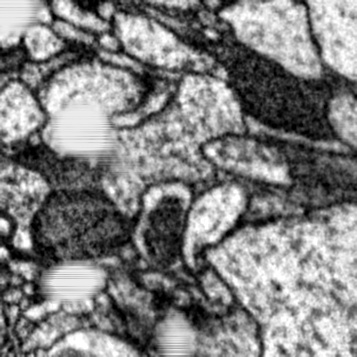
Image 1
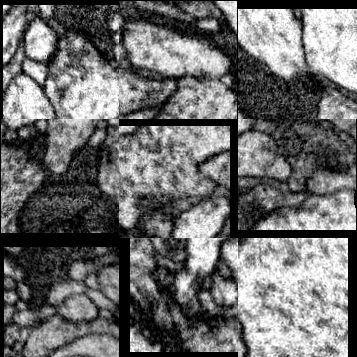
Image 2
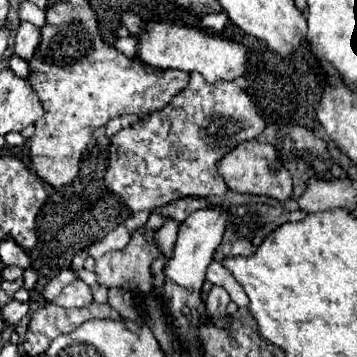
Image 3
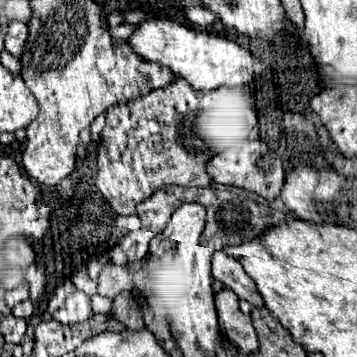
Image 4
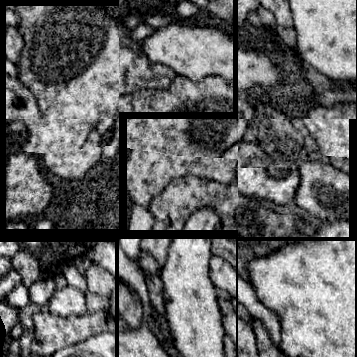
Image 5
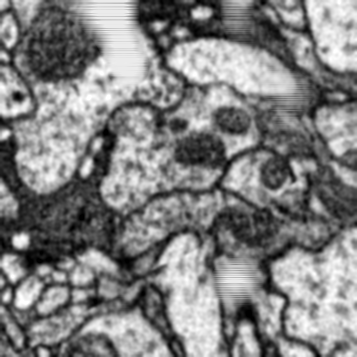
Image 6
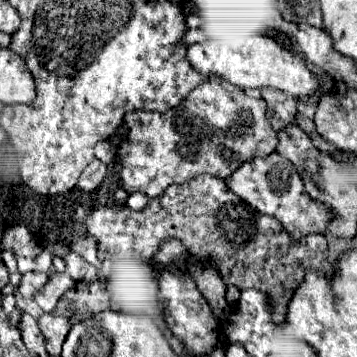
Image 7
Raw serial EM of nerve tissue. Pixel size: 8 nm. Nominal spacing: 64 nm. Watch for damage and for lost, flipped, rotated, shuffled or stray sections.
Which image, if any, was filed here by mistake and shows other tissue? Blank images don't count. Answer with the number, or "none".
none

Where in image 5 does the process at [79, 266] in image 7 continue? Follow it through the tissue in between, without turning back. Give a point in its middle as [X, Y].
[98, 280]

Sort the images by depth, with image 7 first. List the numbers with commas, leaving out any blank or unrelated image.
7, 6, 5, 4, 3, 2, 1

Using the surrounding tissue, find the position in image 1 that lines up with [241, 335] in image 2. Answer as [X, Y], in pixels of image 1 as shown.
[259, 330]

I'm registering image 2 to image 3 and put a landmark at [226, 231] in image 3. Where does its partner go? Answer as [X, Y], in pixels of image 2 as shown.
[218, 230]

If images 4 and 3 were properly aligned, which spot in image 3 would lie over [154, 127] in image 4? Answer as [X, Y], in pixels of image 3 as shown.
[174, 132]

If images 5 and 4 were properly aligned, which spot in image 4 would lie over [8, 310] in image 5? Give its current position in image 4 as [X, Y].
[10, 321]

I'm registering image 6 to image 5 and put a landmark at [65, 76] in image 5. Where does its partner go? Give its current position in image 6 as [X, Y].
[63, 71]

